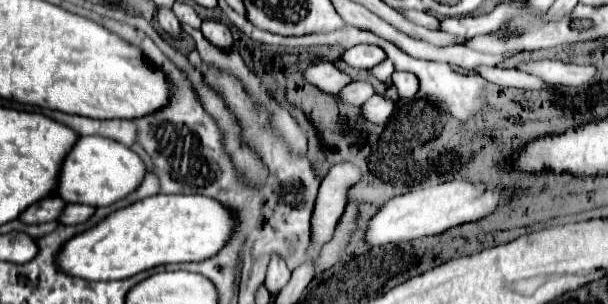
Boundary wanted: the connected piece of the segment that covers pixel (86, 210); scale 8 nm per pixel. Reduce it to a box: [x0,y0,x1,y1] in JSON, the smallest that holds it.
[60,203,96,225]

